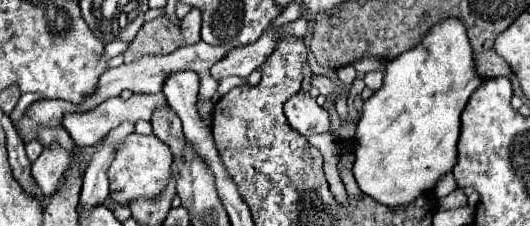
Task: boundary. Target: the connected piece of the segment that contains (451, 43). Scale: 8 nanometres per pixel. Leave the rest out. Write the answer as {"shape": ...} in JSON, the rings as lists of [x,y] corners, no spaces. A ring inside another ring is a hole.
{"shape":[[[443,19],[427,31],[419,45],[389,61],[383,87],[365,101],[361,121],[357,123],[353,175],[359,189],[383,205],[395,207],[435,187],[435,183],[455,167],[461,109],[481,83],[483,79],[475,69],[467,29],[459,19]]]}

